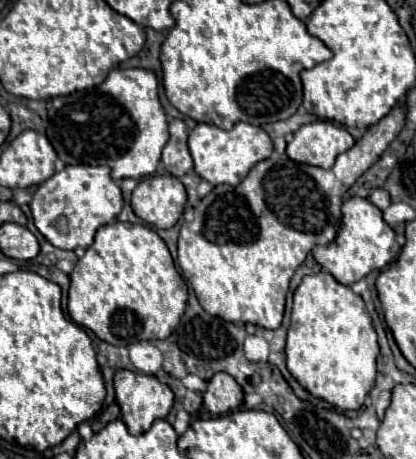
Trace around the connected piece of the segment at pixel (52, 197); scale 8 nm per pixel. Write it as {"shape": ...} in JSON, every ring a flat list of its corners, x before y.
{"shape":[[66,166,52,178,42,182,30,202,32,220,38,232,56,248,74,250,78,246,88,248,94,242,94,234,100,226,112,222,122,210,122,192,110,178,108,166]]}

